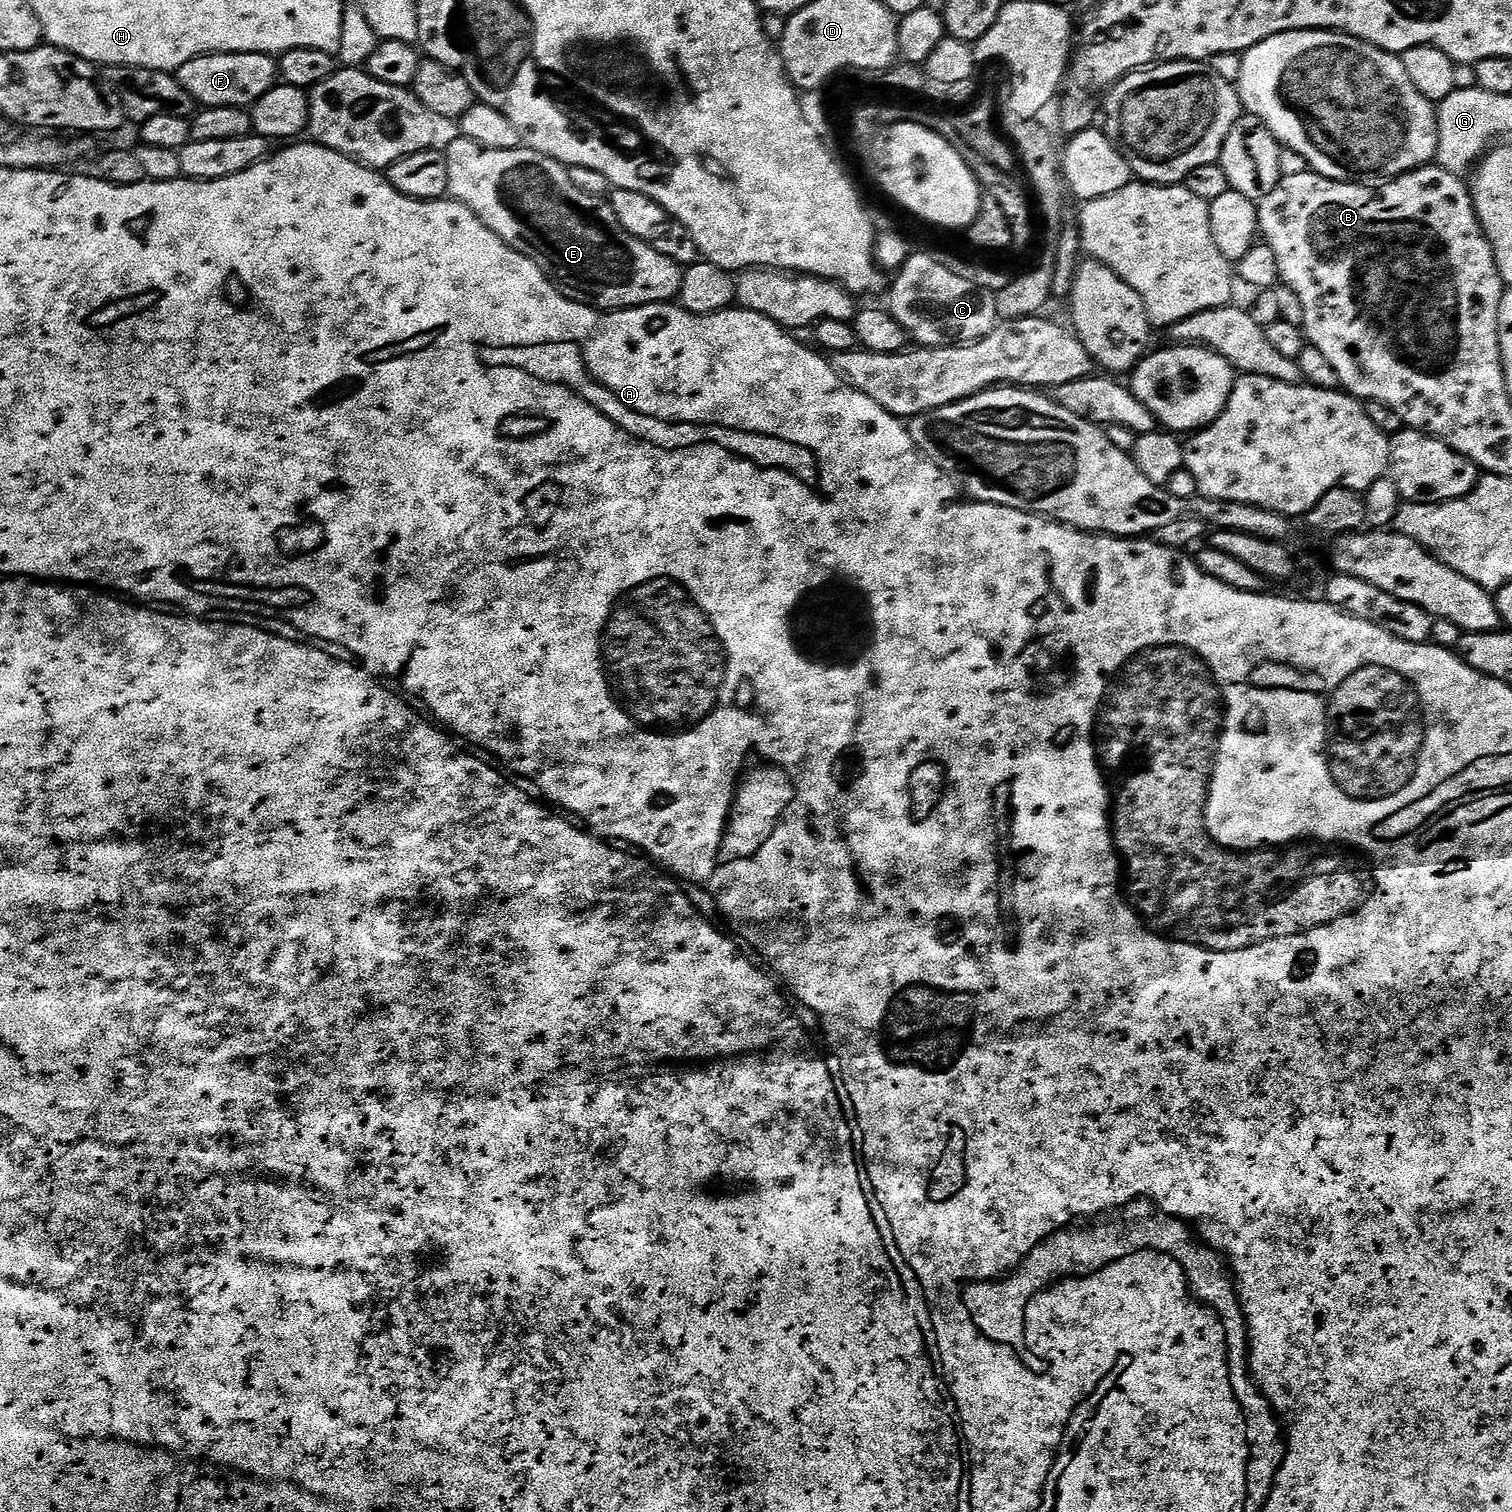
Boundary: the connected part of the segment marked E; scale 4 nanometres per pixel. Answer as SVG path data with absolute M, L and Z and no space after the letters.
M456 138L456 141L449 148L446 148L446 155L450 166L448 191L451 199L457 200L459 204L466 205L488 229L494 234L498 234L498 238L502 238L502 242L506 242L514 250L521 252L522 255L529 256L565 296L569 296L570 299L576 300L580 304L586 304L590 308L601 310L623 310L625 308L641 308L647 304L666 304L675 301L679 297L682 278L684 277L680 265L675 264L670 258L666 258L666 254L658 254L658 250L654 250L649 241L634 238L634 234L630 234L622 226L618 214L614 214L611 203L605 197L591 196L582 190L578 190L578 186L574 186L574 182L570 182L568 168L554 158L550 158L541 152L535 152L534 149L527 146L521 146L514 150L490 150L478 146L478 142L463 138Z

